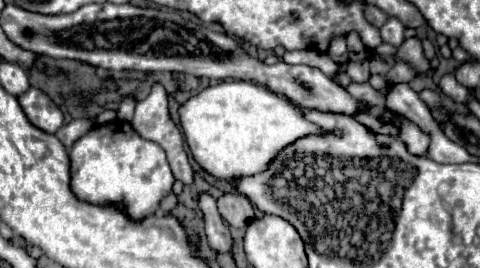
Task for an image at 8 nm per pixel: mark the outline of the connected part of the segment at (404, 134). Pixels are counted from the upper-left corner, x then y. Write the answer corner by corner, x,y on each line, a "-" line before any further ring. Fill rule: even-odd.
386,108
384,114
380,116
380,122
382,124
392,124
392,126
398,128
396,138
400,142
404,142
408,152
412,152
414,156
426,156
428,154
430,134
424,132
418,124
412,124
412,120
408,120
406,116
400,116
398,112
392,112
390,108

